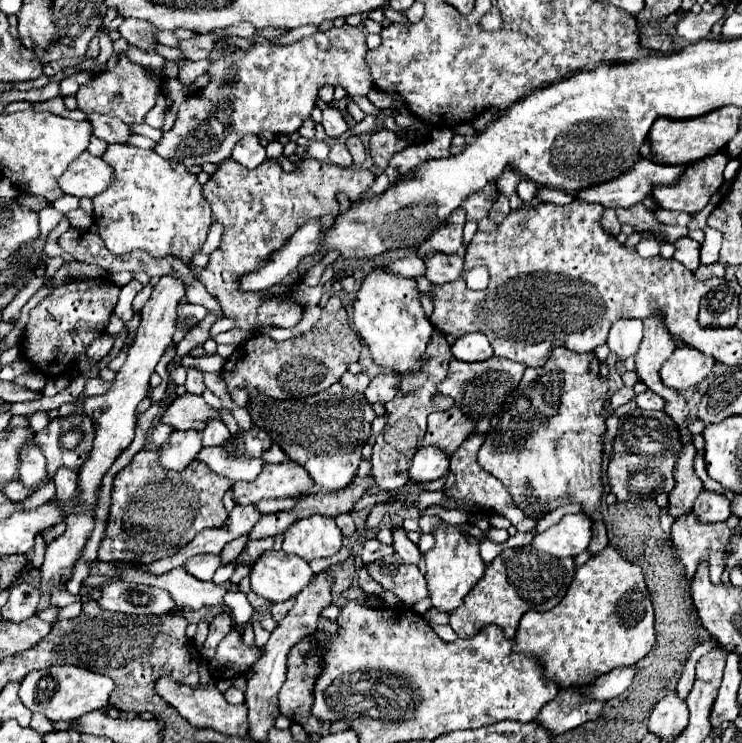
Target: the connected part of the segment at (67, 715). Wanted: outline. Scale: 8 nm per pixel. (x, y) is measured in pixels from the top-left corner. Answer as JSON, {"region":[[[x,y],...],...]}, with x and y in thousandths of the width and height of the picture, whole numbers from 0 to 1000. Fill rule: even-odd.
{"region":[[[67,896],[59,902],[46,902],[30,915],[27,942],[32,945],[35,953],[40,953],[43,958],[57,958],[70,972],[105,969],[119,958],[143,956],[146,937],[151,929],[154,929],[154,918],[143,910],[127,907],[105,896]]]}

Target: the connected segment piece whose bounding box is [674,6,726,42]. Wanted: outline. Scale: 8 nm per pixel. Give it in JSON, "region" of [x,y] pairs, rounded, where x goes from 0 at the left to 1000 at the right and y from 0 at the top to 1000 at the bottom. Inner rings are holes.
{"region":[[[962,8],[960,16],[943,16],[943,19],[922,19],[911,38],[911,48],[925,51],[927,57],[941,57],[949,54],[951,46],[957,46],[957,38],[970,27],[970,22],[978,19],[978,8]]]}

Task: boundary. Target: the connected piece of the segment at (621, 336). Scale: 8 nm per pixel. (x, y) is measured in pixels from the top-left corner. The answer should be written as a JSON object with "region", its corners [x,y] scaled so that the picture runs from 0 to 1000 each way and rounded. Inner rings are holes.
{"region":[[[830,431],[819,450],[819,468],[830,485],[844,485],[857,476],[865,458],[865,433],[863,431]]]}

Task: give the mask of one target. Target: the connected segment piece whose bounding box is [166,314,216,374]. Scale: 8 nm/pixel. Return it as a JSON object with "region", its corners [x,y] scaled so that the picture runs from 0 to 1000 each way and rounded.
{"region":[[[280,423],[267,439],[261,439],[240,463],[237,463],[237,479],[232,482],[232,487],[226,490],[226,503],[235,498],[235,495],[240,495],[243,493],[243,487],[245,487],[245,482],[259,471],[259,468],[264,468],[264,466],[272,466],[283,452],[280,452],[280,444],[283,444],[283,439],[291,433],[291,425],[286,425],[286,423]]]}

